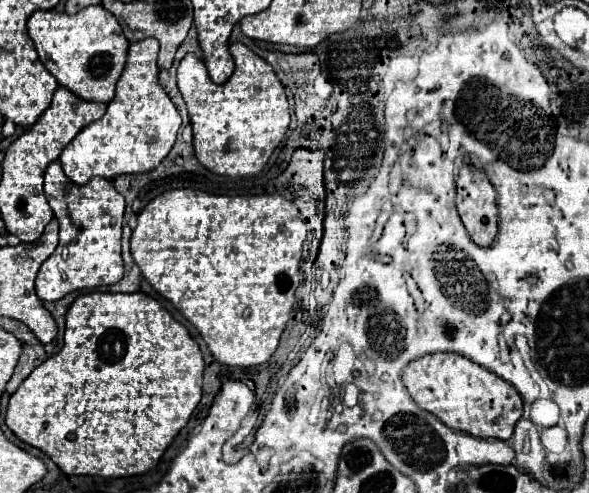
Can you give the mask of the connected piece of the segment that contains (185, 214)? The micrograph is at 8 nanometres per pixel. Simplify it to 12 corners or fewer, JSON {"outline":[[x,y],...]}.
{"outline":[[169,190],[143,278],[217,362],[277,350],[305,222],[279,194]]}

